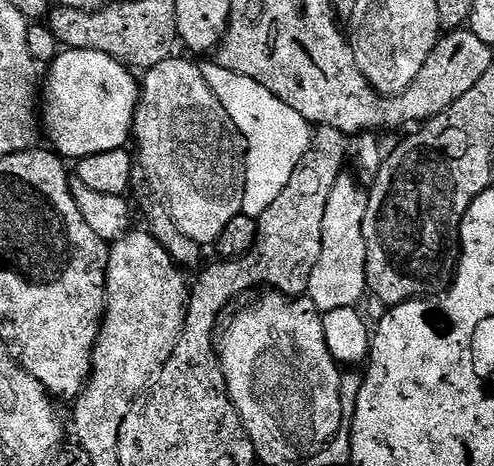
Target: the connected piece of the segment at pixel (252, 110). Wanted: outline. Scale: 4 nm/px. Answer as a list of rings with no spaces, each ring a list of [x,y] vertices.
[[[214,62],[200,64],[202,78],[206,78],[206,86],[214,90],[214,98],[226,106],[226,114],[234,118],[234,126],[244,135],[248,145],[246,158],[246,190],[242,198],[242,213],[245,217],[259,218],[263,212],[270,210],[278,194],[286,190],[286,182],[290,182],[290,174],[302,162],[302,154],[312,141],[313,125],[309,124],[298,110],[290,110],[286,102],[274,98],[266,86],[258,86],[254,78],[242,78],[242,74],[234,74],[234,70],[222,70]]]

